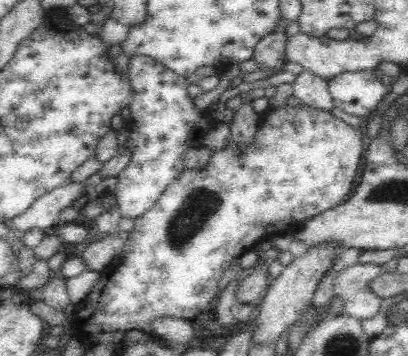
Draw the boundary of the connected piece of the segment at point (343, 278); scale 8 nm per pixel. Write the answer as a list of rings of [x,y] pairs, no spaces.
[[[357,263],[343,269],[334,282],[335,294],[344,300],[345,314],[353,320],[373,319],[381,311],[381,297],[369,291],[367,282],[387,273],[381,265]]]

